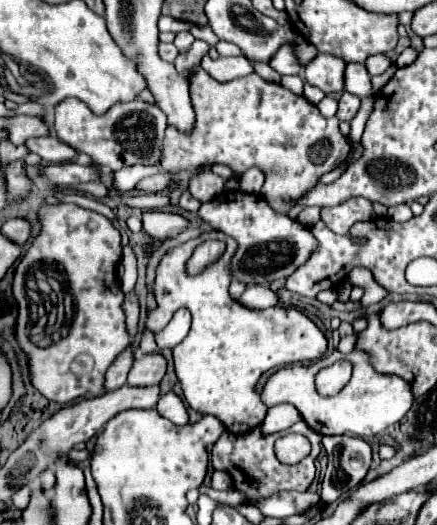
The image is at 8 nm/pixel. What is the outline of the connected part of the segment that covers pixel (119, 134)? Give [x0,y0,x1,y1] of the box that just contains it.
[55,98,167,170]

